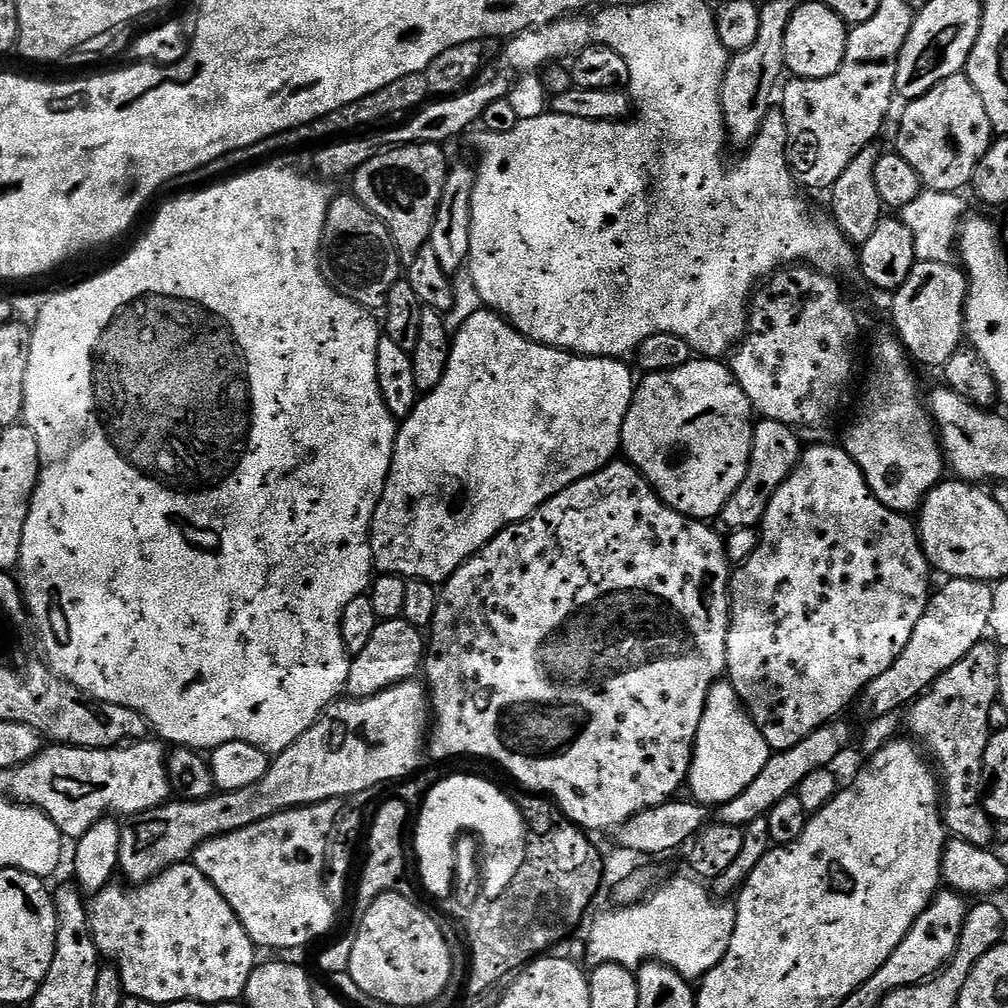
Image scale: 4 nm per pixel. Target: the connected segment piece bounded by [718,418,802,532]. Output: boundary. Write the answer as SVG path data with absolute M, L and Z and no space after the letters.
M763 418L755 421L752 430L752 449L750 450L750 462L746 470L746 478L742 478L742 486L730 494L730 502L720 512L719 523L724 523L726 527L733 528L740 532L743 528L759 529L764 521L766 506L770 506L770 498L786 482L786 478L796 468L796 463L800 460L802 443L798 437L797 429L791 428L788 424L774 422Z

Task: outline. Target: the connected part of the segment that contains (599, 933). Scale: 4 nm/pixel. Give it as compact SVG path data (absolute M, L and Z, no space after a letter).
M685 876L661 888L659 885L639 904L620 906L615 909L617 912L598 917L588 932L591 963L617 964L636 970L642 964L655 962L674 969L683 980L703 981L704 975L722 962L730 946L736 910L731 903L717 899L703 883Z

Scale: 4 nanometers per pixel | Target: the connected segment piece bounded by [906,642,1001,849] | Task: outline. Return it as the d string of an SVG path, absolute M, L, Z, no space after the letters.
M992 642L974 646L960 662L938 677L925 694L917 697L906 712L907 730L913 732L911 735L922 745L938 773L945 829L957 840L986 849L991 849L994 844L994 821L984 813L982 803L984 755L986 742L994 728L992 704L994 708L1000 691L1000 654L1001 649Z

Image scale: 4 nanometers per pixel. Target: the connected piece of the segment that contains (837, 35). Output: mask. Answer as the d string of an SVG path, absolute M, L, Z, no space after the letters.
M801 3L790 18L790 26L786 26L785 69L797 80L830 78L846 58L849 31L849 25L824 3Z

